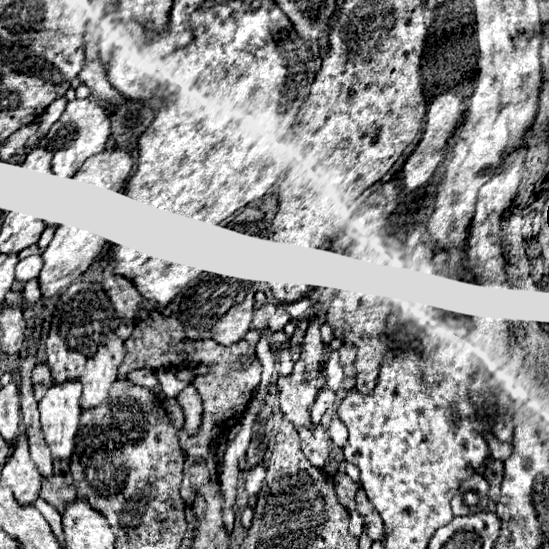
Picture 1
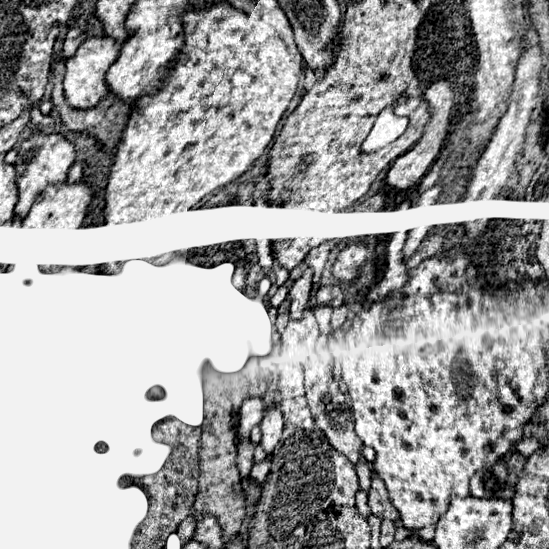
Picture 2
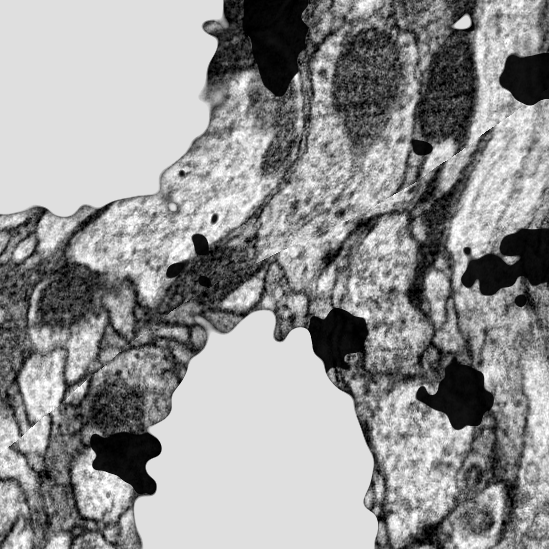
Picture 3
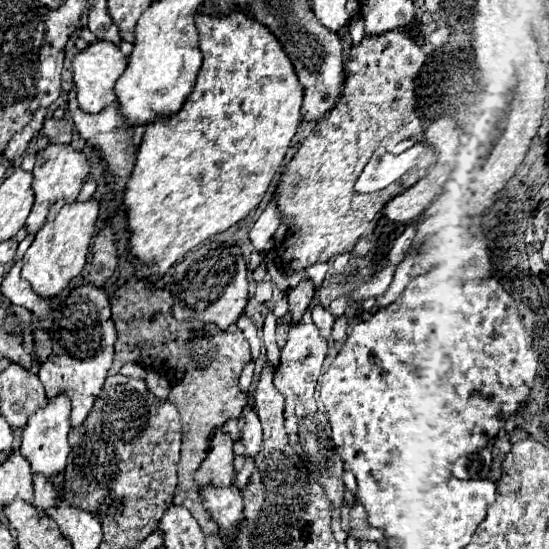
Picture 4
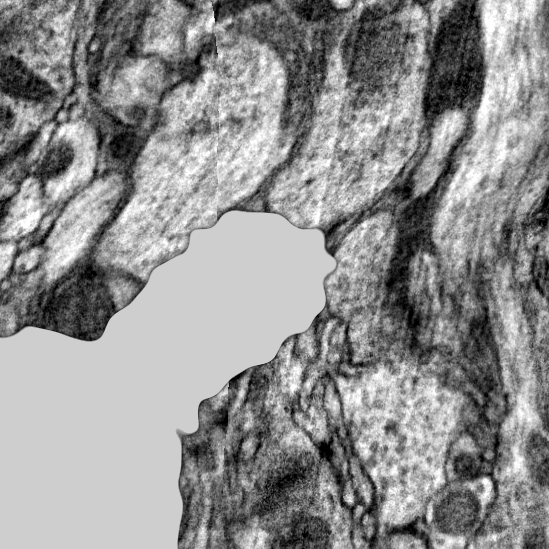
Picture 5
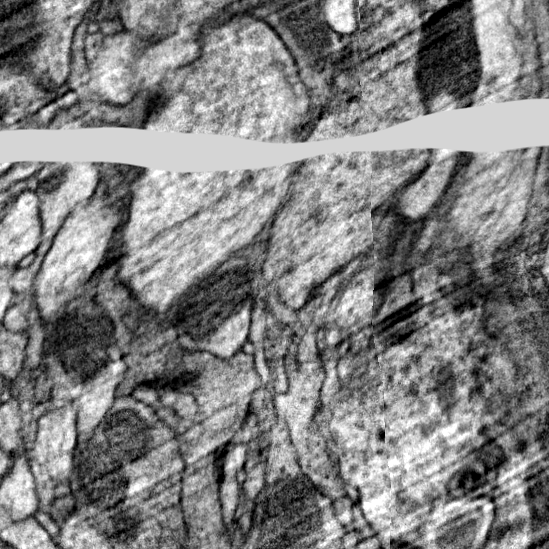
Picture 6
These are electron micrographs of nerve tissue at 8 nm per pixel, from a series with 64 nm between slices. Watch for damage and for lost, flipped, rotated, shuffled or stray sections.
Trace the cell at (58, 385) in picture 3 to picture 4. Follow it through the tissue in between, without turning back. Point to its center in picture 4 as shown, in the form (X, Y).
(46, 442)

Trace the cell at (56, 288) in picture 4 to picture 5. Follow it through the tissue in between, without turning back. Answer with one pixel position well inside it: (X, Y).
(85, 214)

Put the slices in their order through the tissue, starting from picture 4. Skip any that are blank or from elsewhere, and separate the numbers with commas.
4, 2, 6, 1, 5, 3

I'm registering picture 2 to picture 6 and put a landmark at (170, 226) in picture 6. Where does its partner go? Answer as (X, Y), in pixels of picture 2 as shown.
(148, 191)

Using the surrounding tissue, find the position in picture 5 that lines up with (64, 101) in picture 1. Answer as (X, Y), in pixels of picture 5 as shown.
(54, 124)

